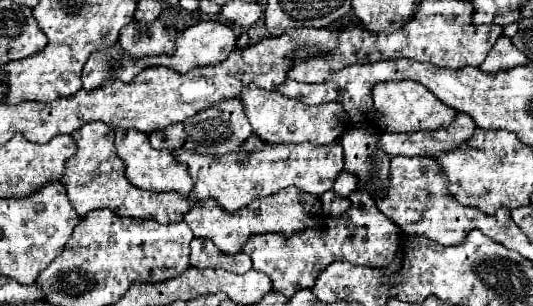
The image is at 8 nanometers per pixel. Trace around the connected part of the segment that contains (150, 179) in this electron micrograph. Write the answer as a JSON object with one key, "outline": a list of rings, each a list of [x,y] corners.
{"outline":[[[117,129],[115,147],[117,147],[117,157],[121,157],[121,161],[125,163],[125,175],[135,187],[153,191],[179,191],[181,195],[187,195],[193,189],[193,181],[187,175],[185,165],[181,165],[169,151],[153,149],[145,133],[137,133],[133,129]]]}

